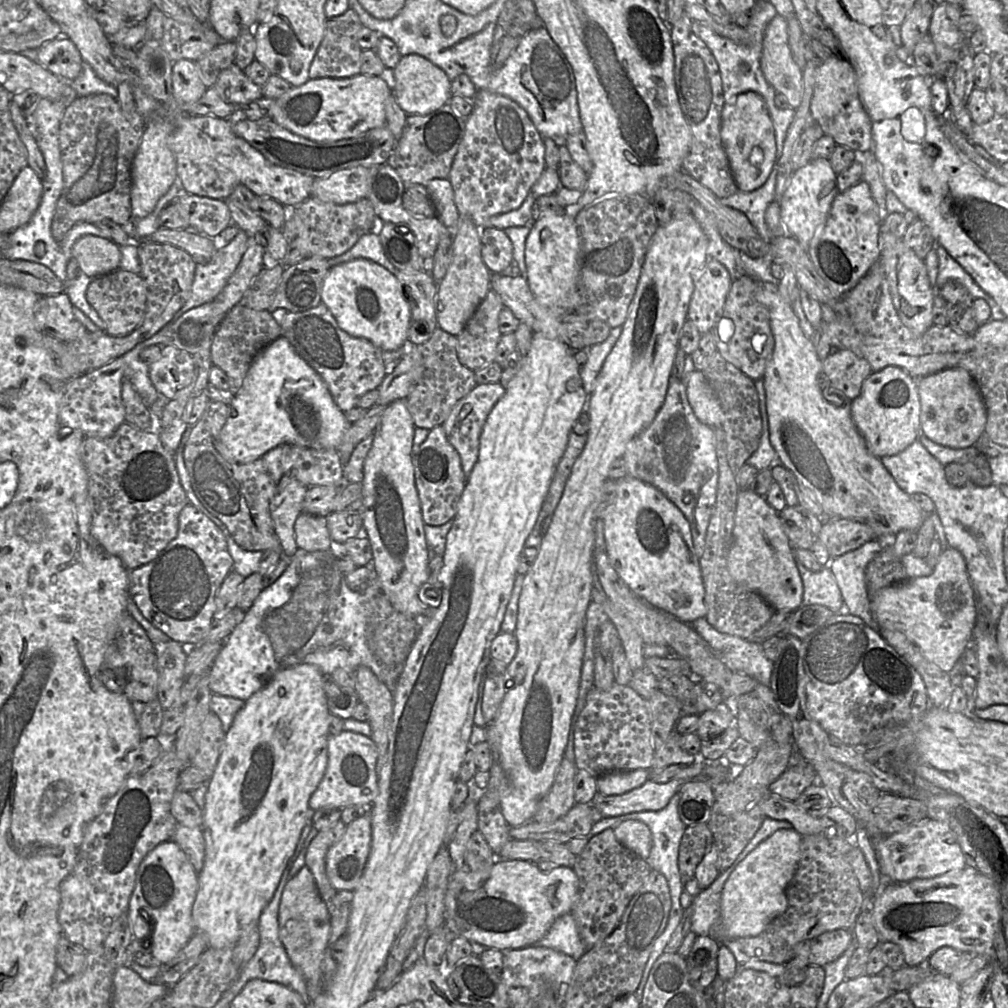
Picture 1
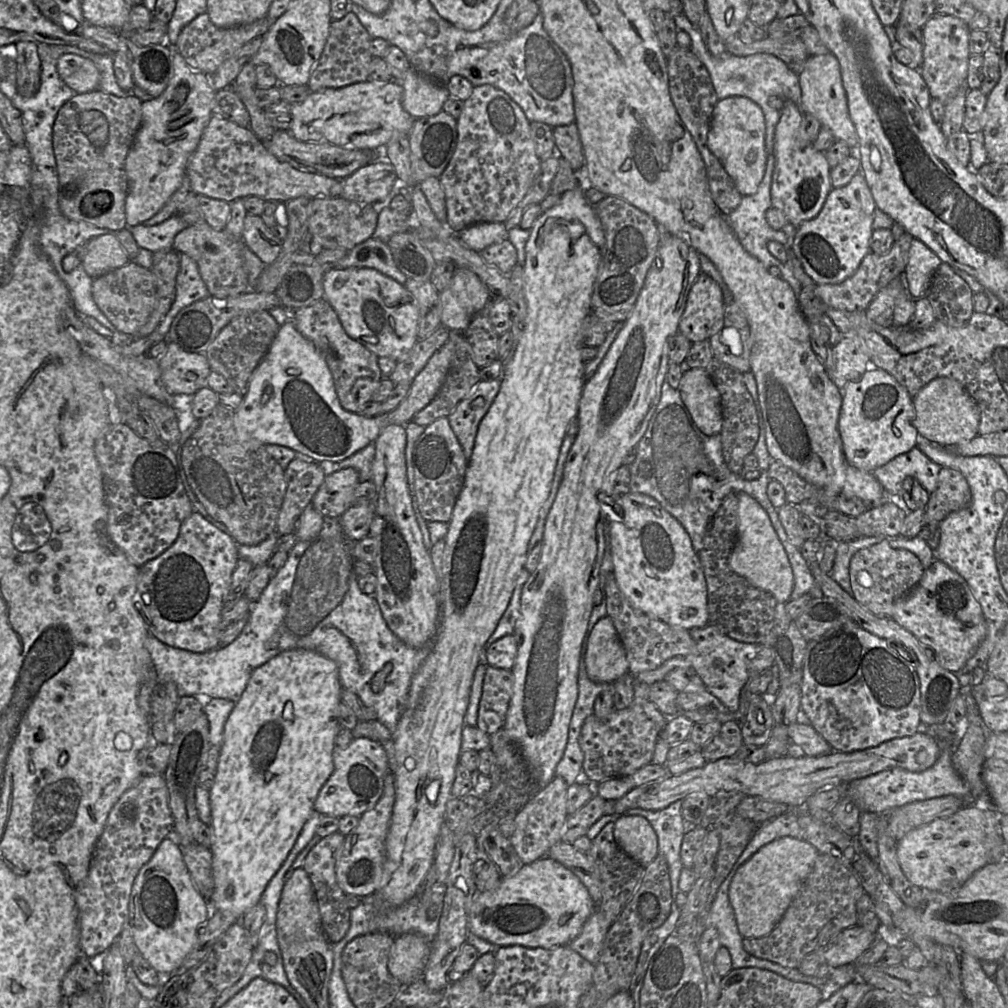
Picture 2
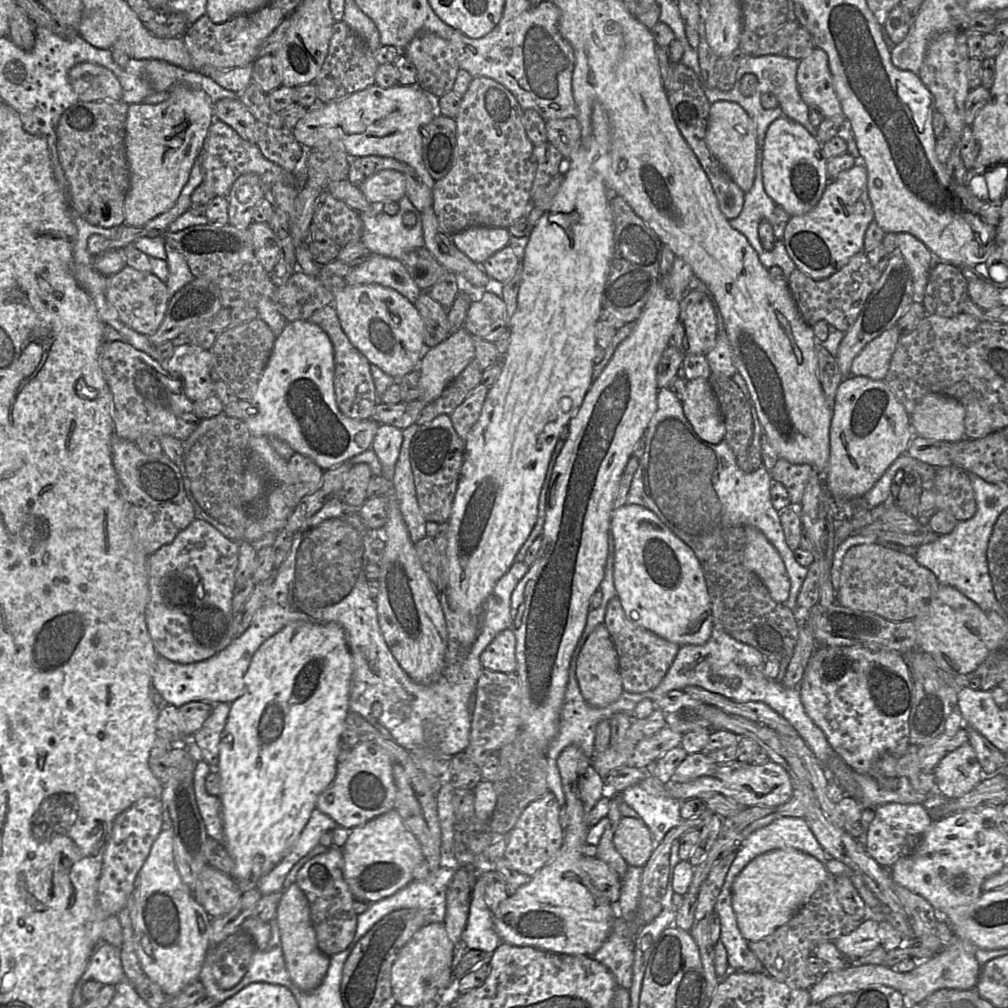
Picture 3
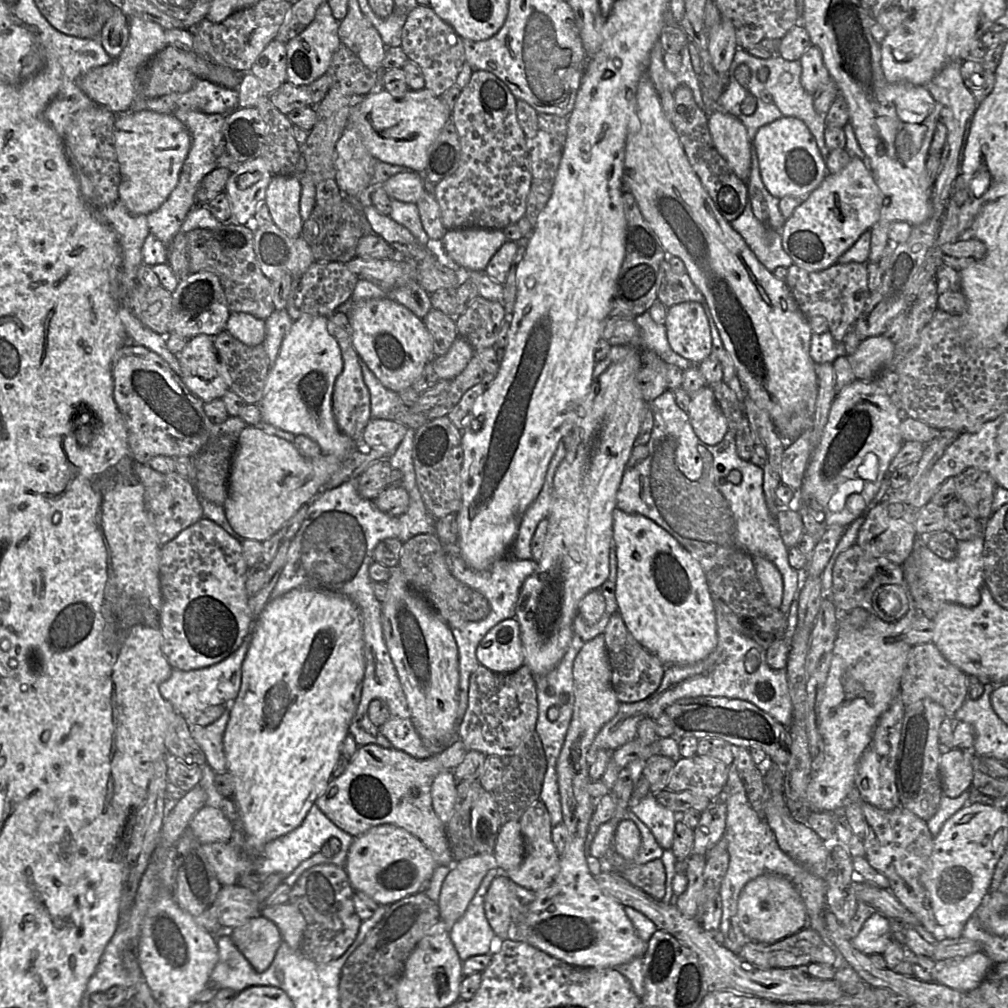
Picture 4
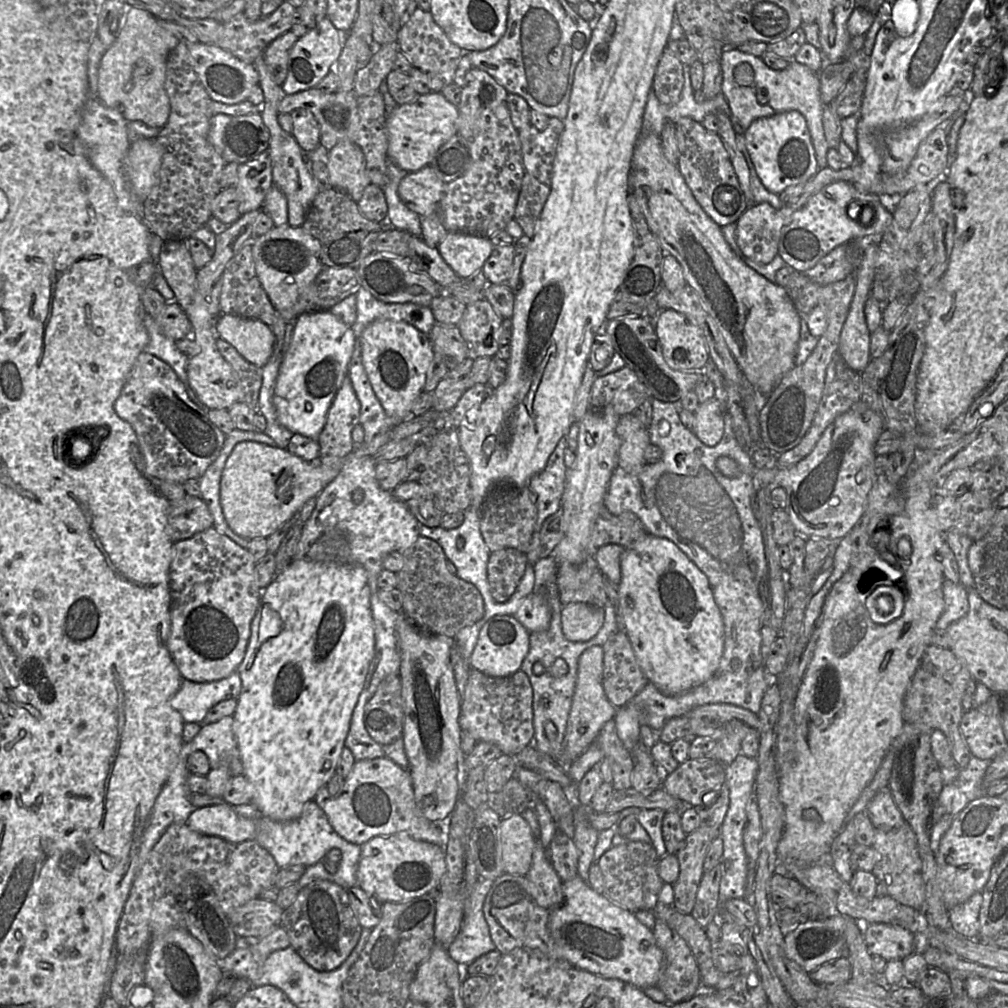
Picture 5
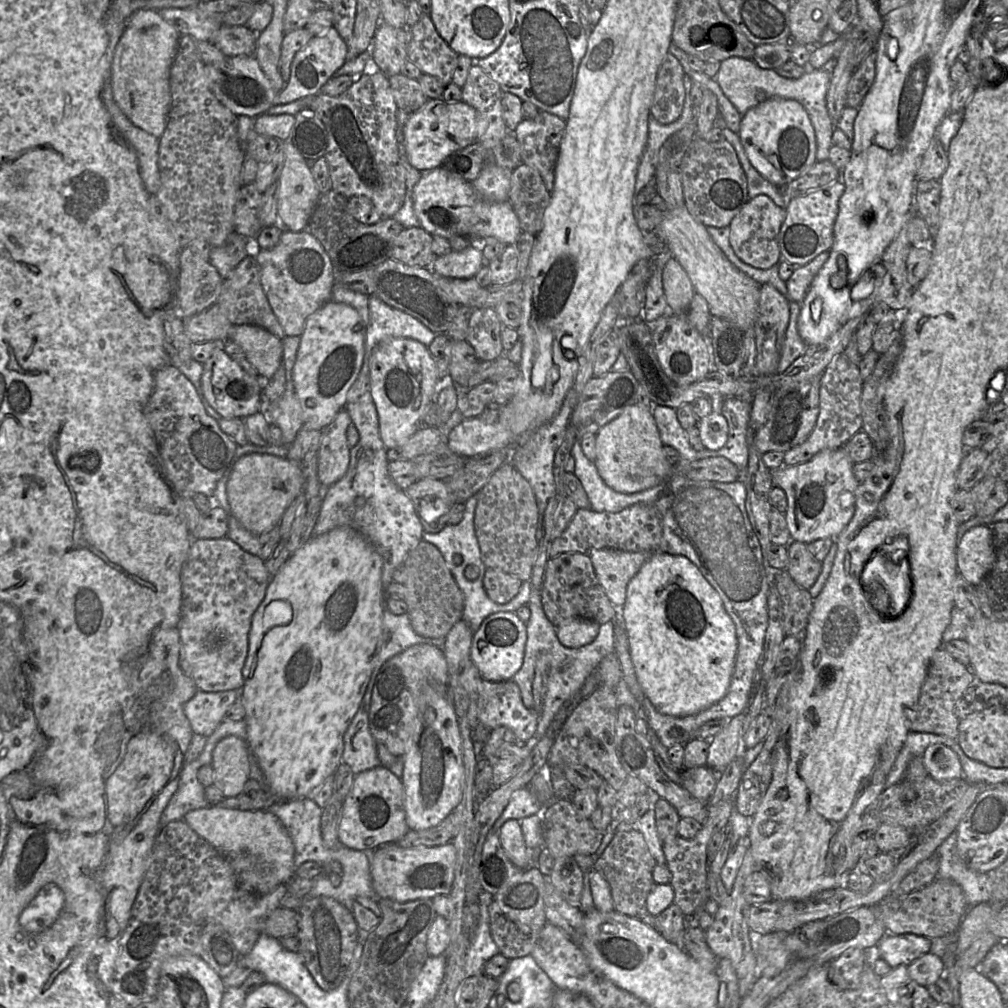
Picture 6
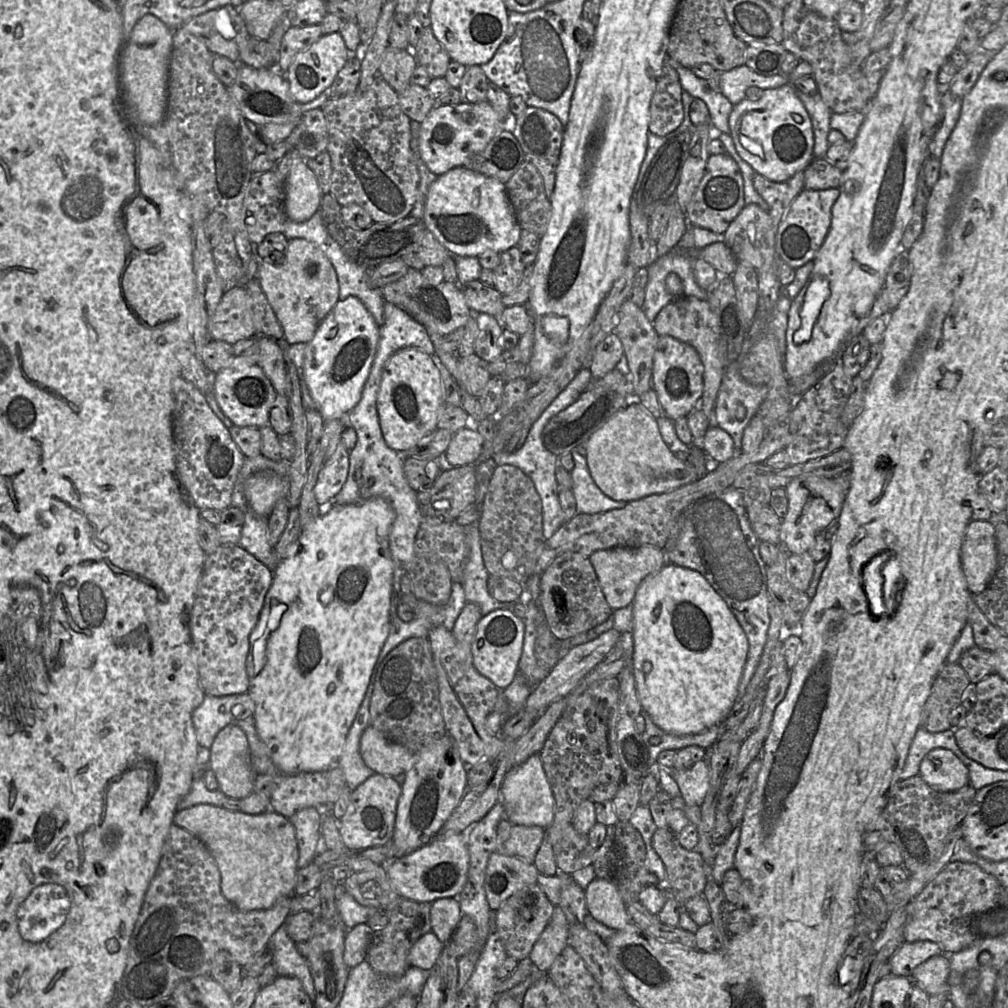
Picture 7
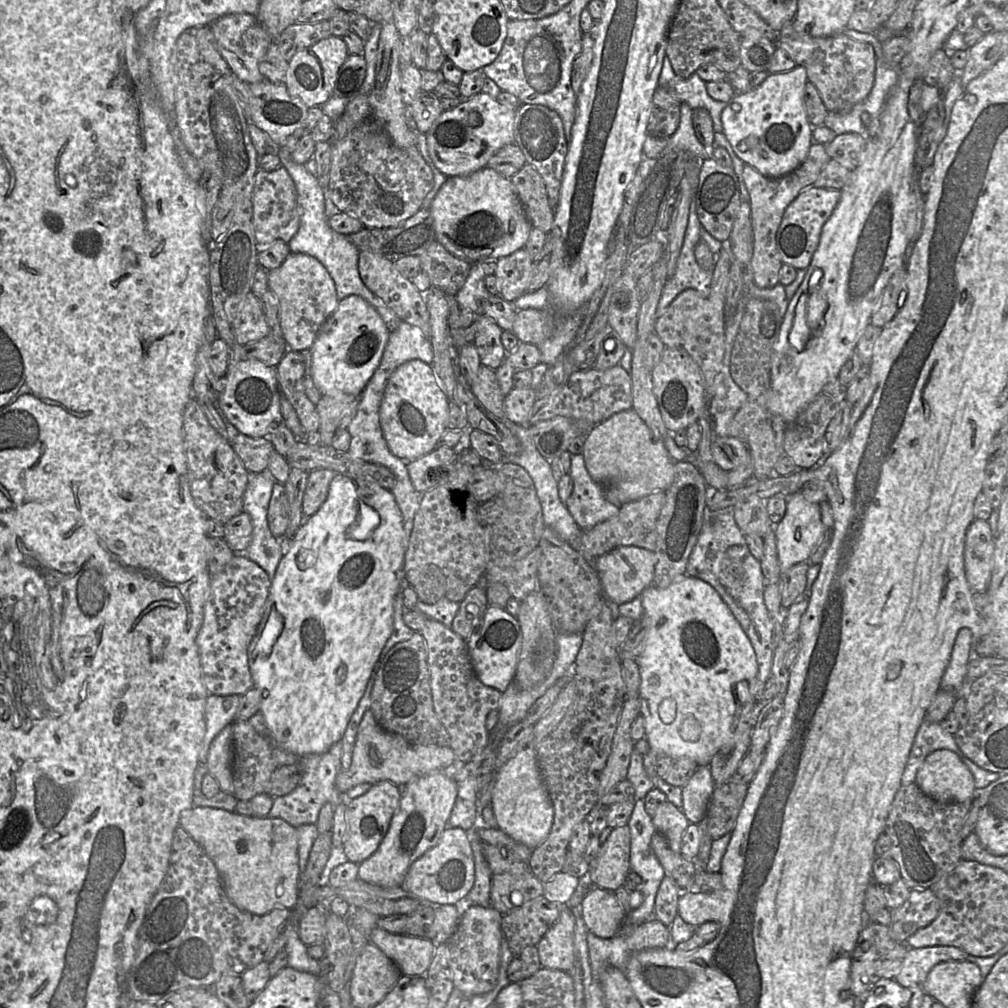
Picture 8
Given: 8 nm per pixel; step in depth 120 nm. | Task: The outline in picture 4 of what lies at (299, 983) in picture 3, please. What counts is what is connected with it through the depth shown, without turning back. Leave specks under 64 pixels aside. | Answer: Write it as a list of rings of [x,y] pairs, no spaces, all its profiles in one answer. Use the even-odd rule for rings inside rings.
[[[289,902],[270,907],[262,905],[261,915],[276,924],[284,942],[293,949],[301,950],[306,923],[295,905]]]

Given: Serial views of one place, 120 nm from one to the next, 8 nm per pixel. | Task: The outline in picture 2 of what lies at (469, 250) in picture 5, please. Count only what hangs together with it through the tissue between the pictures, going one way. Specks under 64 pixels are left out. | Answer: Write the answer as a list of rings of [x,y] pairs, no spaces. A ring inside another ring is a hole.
[[[500,222],[478,223],[456,234],[464,245],[476,252],[508,239],[508,229]]]

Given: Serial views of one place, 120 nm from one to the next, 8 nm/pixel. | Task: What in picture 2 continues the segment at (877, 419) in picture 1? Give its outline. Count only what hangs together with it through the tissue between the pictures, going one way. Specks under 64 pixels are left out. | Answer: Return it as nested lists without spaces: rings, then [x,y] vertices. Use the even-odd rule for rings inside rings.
[[[867,370],[862,377],[849,382],[842,391],[838,430],[847,462],[872,473],[895,457],[918,444],[914,400],[907,389],[885,370]]]

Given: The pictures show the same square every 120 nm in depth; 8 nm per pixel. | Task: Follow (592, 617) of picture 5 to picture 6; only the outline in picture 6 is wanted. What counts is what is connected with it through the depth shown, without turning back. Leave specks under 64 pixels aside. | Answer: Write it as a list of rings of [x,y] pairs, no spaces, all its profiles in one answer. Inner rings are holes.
[[[573,618],[562,622],[556,629],[560,643],[567,648],[580,648],[592,643],[600,625],[594,621]]]

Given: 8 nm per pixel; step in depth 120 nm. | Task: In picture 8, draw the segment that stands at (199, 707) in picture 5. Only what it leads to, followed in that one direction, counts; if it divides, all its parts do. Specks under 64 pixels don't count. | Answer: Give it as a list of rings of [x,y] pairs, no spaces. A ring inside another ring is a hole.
[[[208,695],[204,716],[206,732],[199,752],[199,762],[207,763],[210,745],[222,729],[233,723],[242,695]]]

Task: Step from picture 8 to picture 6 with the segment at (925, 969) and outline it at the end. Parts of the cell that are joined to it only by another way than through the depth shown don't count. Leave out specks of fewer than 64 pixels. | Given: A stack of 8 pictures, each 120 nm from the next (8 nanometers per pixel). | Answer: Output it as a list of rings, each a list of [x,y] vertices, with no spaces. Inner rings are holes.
[[[886,933],[876,947],[879,957],[890,968],[898,965],[908,966],[915,959],[930,952],[931,939],[912,933],[900,935]]]

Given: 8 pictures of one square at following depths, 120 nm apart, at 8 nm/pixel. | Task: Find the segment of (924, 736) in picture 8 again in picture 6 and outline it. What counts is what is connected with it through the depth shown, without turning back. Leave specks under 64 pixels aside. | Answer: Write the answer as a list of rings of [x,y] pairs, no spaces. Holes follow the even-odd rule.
[[[909,731],[905,742],[898,753],[895,762],[887,776],[886,787],[900,782],[906,773],[909,762],[915,756],[923,756],[925,749],[935,743],[941,743],[951,748],[956,754],[963,754],[956,739],[927,733]]]

